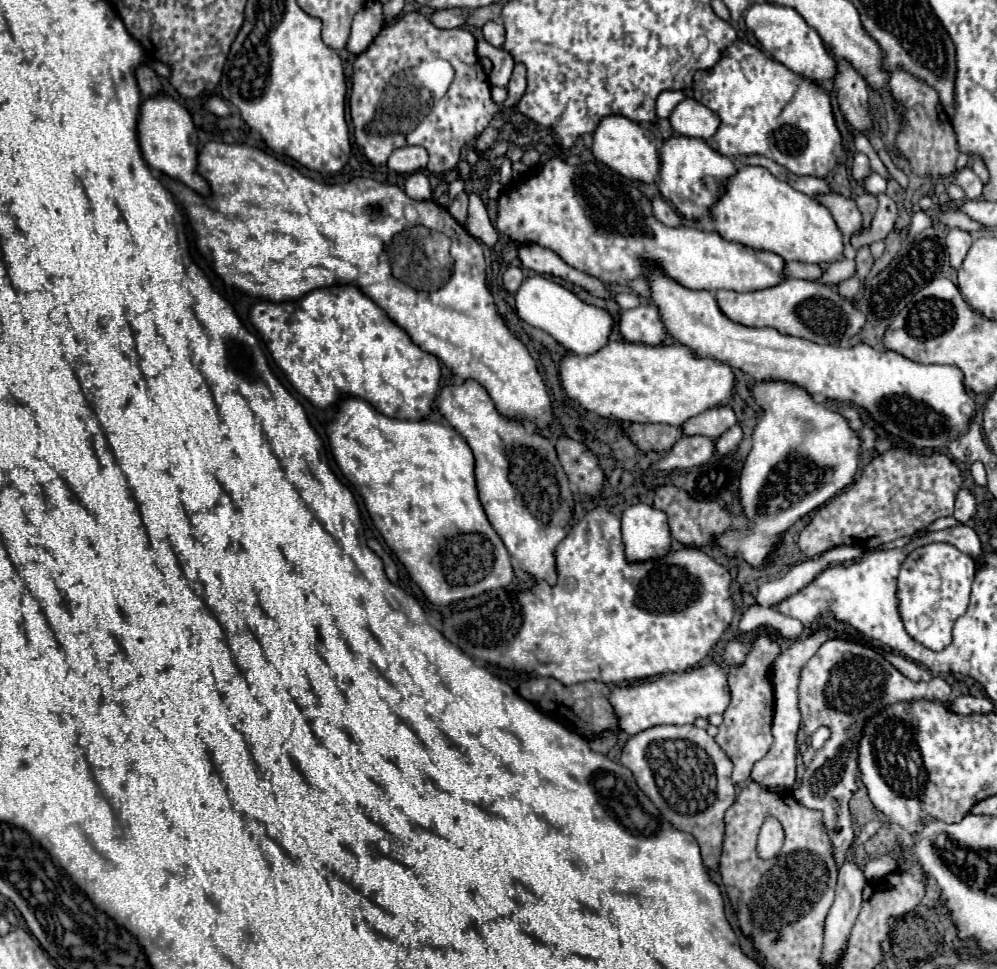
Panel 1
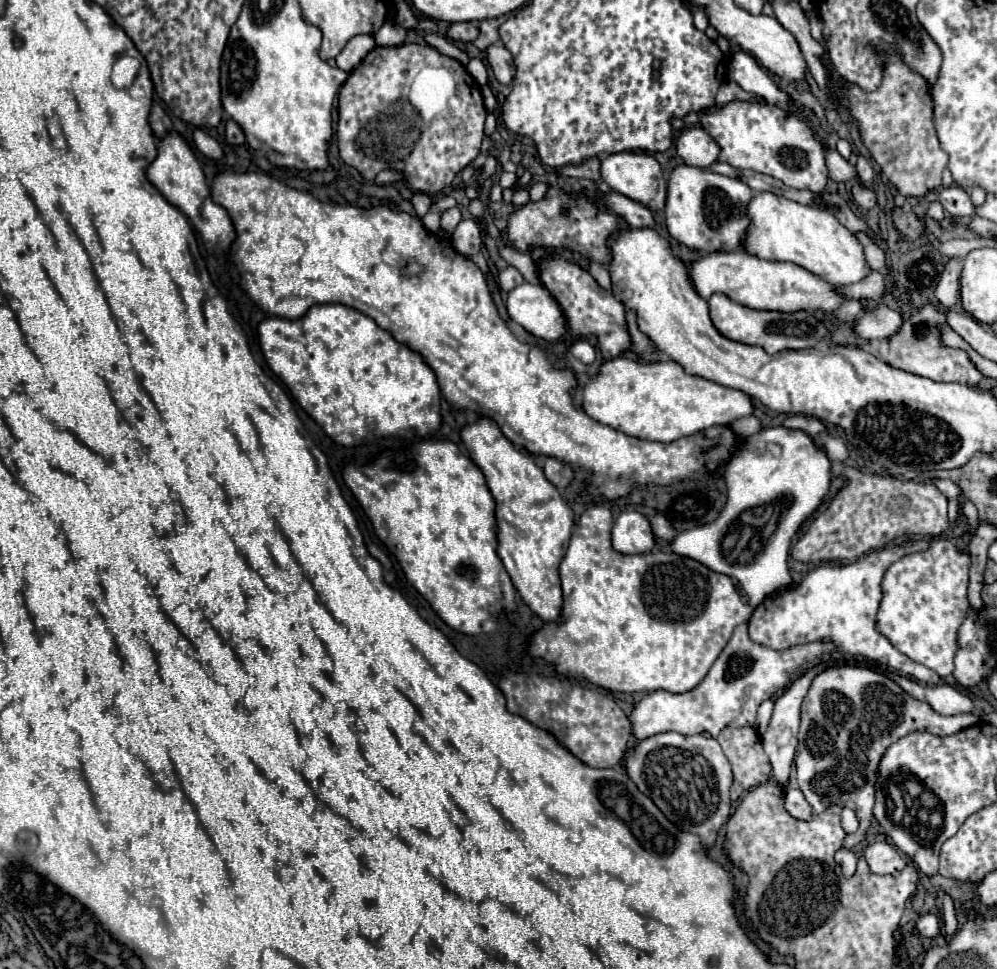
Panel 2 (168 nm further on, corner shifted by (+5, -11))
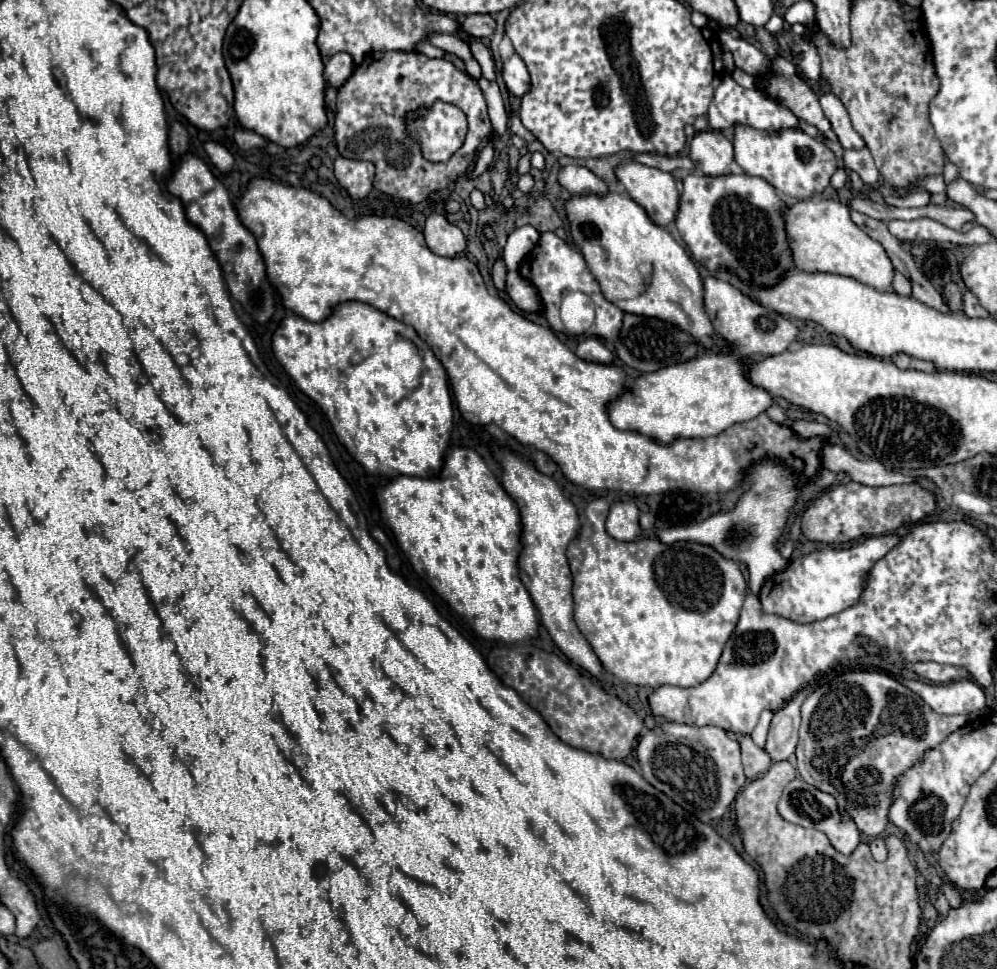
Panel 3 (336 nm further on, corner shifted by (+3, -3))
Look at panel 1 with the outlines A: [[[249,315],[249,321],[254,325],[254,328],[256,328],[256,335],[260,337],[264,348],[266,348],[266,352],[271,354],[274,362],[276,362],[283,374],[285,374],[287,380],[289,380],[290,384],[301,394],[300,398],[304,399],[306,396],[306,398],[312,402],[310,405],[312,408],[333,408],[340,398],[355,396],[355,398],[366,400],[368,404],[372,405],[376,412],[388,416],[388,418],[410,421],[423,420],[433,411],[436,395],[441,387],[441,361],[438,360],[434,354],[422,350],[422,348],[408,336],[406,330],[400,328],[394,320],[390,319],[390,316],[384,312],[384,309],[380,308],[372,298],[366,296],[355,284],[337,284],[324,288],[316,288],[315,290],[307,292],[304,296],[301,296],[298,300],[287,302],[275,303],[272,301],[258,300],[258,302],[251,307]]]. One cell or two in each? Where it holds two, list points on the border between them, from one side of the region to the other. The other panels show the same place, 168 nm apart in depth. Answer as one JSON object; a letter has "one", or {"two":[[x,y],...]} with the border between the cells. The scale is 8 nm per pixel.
{"A":"one"}

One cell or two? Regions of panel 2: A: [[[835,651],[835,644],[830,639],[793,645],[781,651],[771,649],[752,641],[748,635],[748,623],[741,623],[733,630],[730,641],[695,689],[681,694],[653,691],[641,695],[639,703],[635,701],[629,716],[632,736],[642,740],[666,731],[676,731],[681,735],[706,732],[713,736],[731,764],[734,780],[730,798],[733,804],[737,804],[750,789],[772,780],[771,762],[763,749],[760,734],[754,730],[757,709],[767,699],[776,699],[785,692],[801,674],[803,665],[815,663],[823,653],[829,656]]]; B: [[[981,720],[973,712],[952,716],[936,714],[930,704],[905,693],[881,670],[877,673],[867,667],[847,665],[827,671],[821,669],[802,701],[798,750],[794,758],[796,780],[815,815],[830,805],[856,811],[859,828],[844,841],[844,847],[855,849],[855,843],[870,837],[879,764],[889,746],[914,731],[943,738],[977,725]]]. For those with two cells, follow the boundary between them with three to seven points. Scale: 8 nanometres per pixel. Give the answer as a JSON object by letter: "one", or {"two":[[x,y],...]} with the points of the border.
{"A":{"two":[[753,727],[748,725],[734,727],[730,725],[723,728],[716,738]]},"B":"one"}

